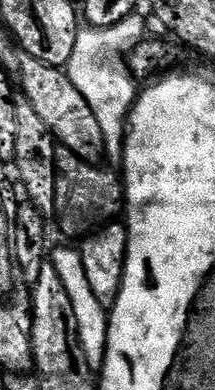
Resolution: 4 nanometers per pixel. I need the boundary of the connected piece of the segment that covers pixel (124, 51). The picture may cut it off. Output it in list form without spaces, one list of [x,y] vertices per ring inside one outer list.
[[[129,16],[116,22],[116,26],[107,28],[83,27],[76,38],[72,58],[64,65],[66,75],[74,83],[76,90],[84,94],[84,102],[92,106],[92,114],[96,114],[100,131],[104,133],[105,159],[111,160],[109,163],[114,166],[122,163],[130,112],[134,109],[134,101],[140,95],[139,85],[131,76],[128,67],[130,51],[147,35],[146,24],[140,16]]]

